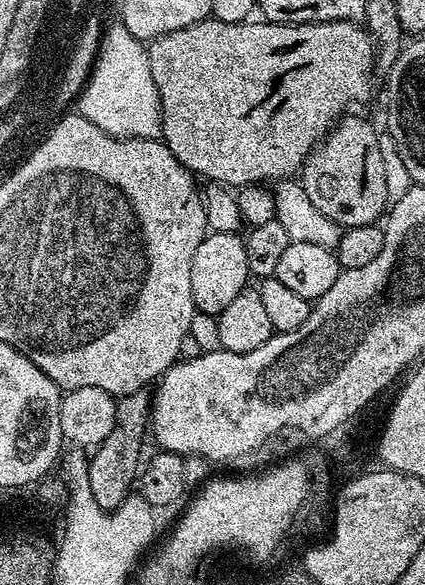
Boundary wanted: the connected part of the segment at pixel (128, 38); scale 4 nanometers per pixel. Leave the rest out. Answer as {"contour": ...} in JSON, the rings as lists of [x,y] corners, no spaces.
{"contour":[[[120,22],[107,27],[101,34],[101,43],[98,45],[97,57],[93,68],[90,69],[89,79],[77,97],[77,111],[88,122],[100,126],[110,136],[119,136],[122,140],[141,138],[141,140],[155,139],[162,130],[162,107],[156,90],[156,82],[152,82],[150,59],[146,53],[147,45],[138,40]]]}

